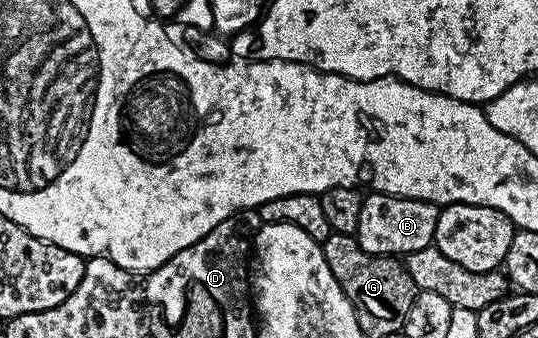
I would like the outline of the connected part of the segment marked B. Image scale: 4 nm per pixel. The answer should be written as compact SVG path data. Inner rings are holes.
M371 191L364 196L363 206L361 207L361 223L357 223L357 231L354 236L357 238L359 246L367 253L406 255L413 251L421 251L434 242L439 211L440 206L428 201L415 201L412 197L394 197L388 193Z

